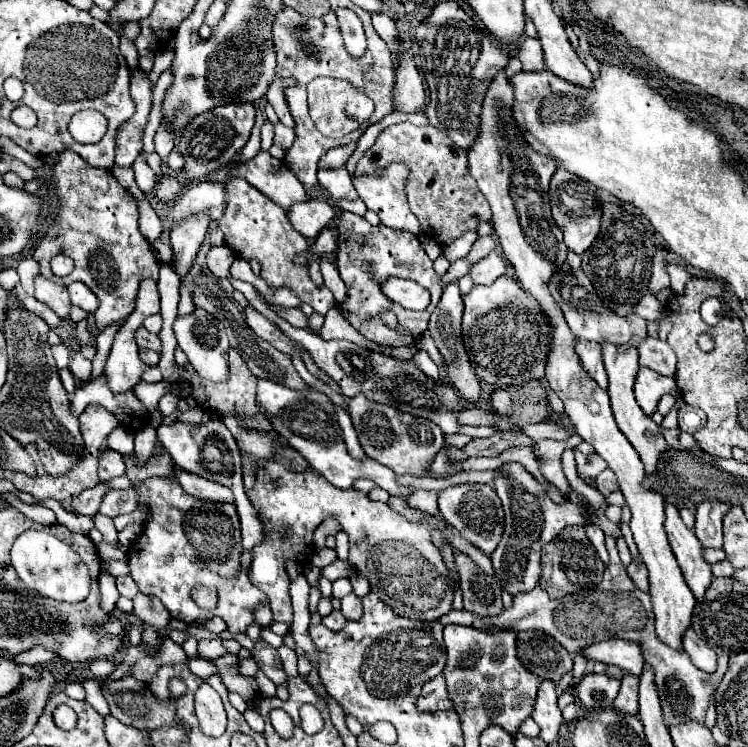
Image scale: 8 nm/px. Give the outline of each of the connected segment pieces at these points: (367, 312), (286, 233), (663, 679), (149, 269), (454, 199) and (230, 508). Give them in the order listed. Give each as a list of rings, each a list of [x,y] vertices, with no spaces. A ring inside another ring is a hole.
[[[342,212],[336,220],[336,228],[340,228],[340,248],[336,250],[336,268],[340,272],[340,278],[344,280],[348,288],[348,298],[346,298],[346,308],[340,304],[342,314],[346,320],[368,340],[374,340],[384,346],[410,346],[414,344],[422,332],[428,328],[428,318],[434,312],[440,294],[442,294],[442,284],[440,278],[436,276],[430,258],[426,256],[426,250],[418,236],[406,230],[394,230],[384,224],[372,226],[366,222],[366,218],[356,216],[352,212]],[[388,276],[398,276],[398,278],[410,278],[418,284],[422,284],[430,294],[432,302],[424,312],[412,312],[402,308],[400,304],[390,302],[382,292],[380,292],[380,282]],[[382,310],[392,310],[398,316],[398,328],[392,330],[384,326],[380,320]],[[404,338],[414,338],[414,340],[404,340]]]
[[[232,176],[226,186],[226,208],[224,216],[218,220],[218,228],[224,232],[224,242],[234,256],[244,260],[258,260],[262,266],[262,278],[270,286],[292,286],[302,302],[310,304],[314,312],[326,314],[334,306],[334,296],[326,286],[316,286],[308,274],[308,264],[298,264],[298,256],[308,256],[310,246],[306,238],[294,230],[286,212],[268,200],[262,192],[250,186],[244,178]]]
[[[606,536],[606,548],[610,554],[610,564],[604,570],[604,580],[600,586],[590,592],[588,596],[564,596],[560,600],[550,600],[548,594],[542,588],[534,588],[530,592],[514,594],[512,608],[504,610],[496,618],[480,618],[466,610],[452,610],[440,618],[440,622],[446,624],[462,624],[472,626],[478,630],[544,630],[550,634],[556,642],[560,642],[570,654],[576,654],[576,650],[582,650],[584,646],[608,640],[608,638],[622,638],[636,642],[642,650],[642,656],[648,664],[656,670],[656,686],[662,700],[662,712],[666,726],[672,722],[684,722],[684,718],[694,718],[704,722],[704,706],[708,706],[708,698],[712,698],[712,692],[716,690],[718,682],[722,680],[728,669],[730,656],[723,654],[718,657],[717,670],[708,674],[700,668],[696,668],[688,654],[682,650],[674,650],[668,644],[664,644],[656,630],[654,630],[654,612],[652,612],[652,596],[648,592],[642,592],[628,576],[626,566],[618,558],[616,542],[614,538]]]
[[[60,152],[58,160],[52,164],[52,184],[54,184],[54,194],[58,198],[58,216],[52,226],[50,234],[44,234],[34,252],[32,258],[40,264],[40,274],[46,278],[52,278],[52,282],[60,282],[62,286],[68,286],[72,282],[84,282],[100,300],[100,306],[96,310],[96,326],[106,328],[114,322],[124,324],[130,312],[134,310],[134,300],[138,292],[138,284],[142,278],[158,278],[158,268],[160,264],[156,262],[156,256],[152,254],[150,242],[142,236],[138,228],[138,204],[134,196],[118,184],[114,174],[104,168],[92,168],[88,162],[84,162],[76,152]],[[56,254],[66,254],[74,260],[74,270],[72,274],[58,278],[50,270],[50,260]]]
[[[410,122],[388,126],[378,136],[376,144],[358,160],[354,178],[382,172],[394,162],[408,166],[410,174],[404,190],[408,194],[410,208],[420,218],[424,234],[438,244],[448,246],[466,230],[474,230],[480,222],[490,220],[488,200],[484,198],[484,194],[480,194],[476,180],[468,174],[466,152],[458,148],[444,132],[436,130],[434,126],[418,128]]]
[[[148,478],[140,482],[138,486],[140,502],[148,504],[150,518],[144,526],[142,536],[138,538],[138,544],[134,544],[128,552],[128,564],[130,564],[130,576],[138,584],[140,592],[158,598],[170,612],[172,618],[194,624],[194,620],[206,620],[212,616],[220,616],[226,620],[226,626],[232,634],[246,634],[248,626],[254,624],[254,612],[260,604],[268,604],[266,594],[256,588],[248,572],[240,566],[242,556],[242,538],[240,538],[240,522],[234,504],[216,504],[216,502],[204,502],[198,498],[192,498],[186,494],[176,480],[170,478]],[[194,586],[208,586],[218,592],[218,604],[214,610],[202,610],[192,600],[192,588]]]

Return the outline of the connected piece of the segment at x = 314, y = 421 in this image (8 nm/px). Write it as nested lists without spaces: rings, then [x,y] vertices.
[[[258,380],[256,400],[258,400],[258,406],[264,410],[264,416],[274,426],[274,430],[294,450],[298,450],[308,460],[308,464],[316,472],[320,472],[330,484],[334,484],[338,488],[350,488],[354,484],[354,480],[358,480],[358,478],[370,478],[380,488],[384,488],[390,496],[408,496],[412,492],[412,488],[398,486],[396,484],[396,474],[392,470],[388,470],[386,466],[376,464],[368,456],[364,460],[356,460],[356,458],[352,458],[346,452],[342,430],[340,430],[340,426],[336,422],[336,414],[334,414],[332,404],[330,404],[330,400],[328,400],[326,394],[316,392],[312,388],[308,392],[304,392],[304,394],[300,394],[296,390],[290,390],[286,386],[274,384],[270,380]]]

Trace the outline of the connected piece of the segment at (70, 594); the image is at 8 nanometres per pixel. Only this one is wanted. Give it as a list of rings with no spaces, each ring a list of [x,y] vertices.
[[[26,530],[20,534],[12,546],[12,566],[16,568],[18,578],[40,596],[54,598],[58,602],[80,602],[90,592],[88,566],[68,544],[52,534],[38,530]]]

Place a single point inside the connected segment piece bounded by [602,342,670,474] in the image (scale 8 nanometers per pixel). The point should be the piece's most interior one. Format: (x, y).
(644, 434)

